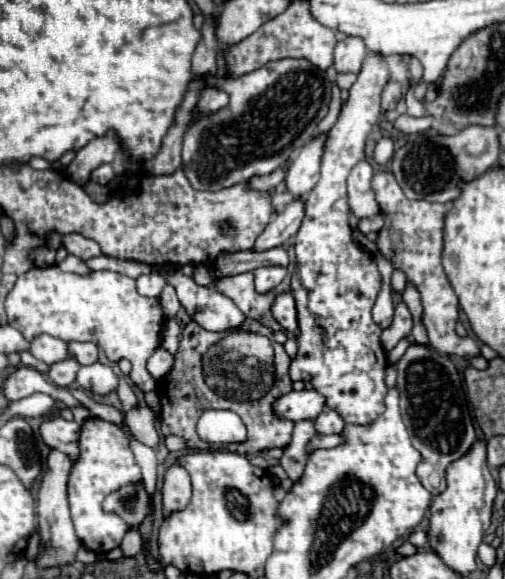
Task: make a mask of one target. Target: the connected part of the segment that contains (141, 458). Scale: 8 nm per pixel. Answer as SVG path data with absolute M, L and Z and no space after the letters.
M134 438L130 440L130 448L132 448L134 456L136 456L138 466L142 468L142 480L146 482L146 490L152 496L154 490L156 490L156 456L154 456L154 450L150 446L140 444Z

